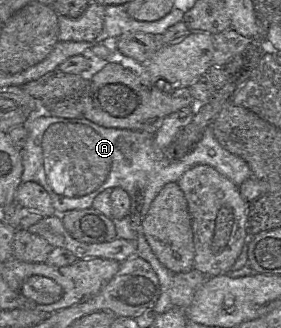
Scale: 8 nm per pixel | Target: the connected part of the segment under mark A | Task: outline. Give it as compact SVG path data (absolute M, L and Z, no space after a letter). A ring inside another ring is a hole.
M31 112L23 125L28 132L28 138L21 150L23 163L21 181L36 182L43 186L52 199L56 213L60 215L70 210L91 208L93 200L99 193L121 187L127 191L132 201L139 203L140 213L144 218L160 190L169 182L177 182L187 170L196 165L213 167L238 187L252 176L248 163L223 148L215 138L211 126L190 153L178 161L169 162L164 158L164 150L157 147L155 136L145 131L107 128L84 117L62 118L47 112Z

